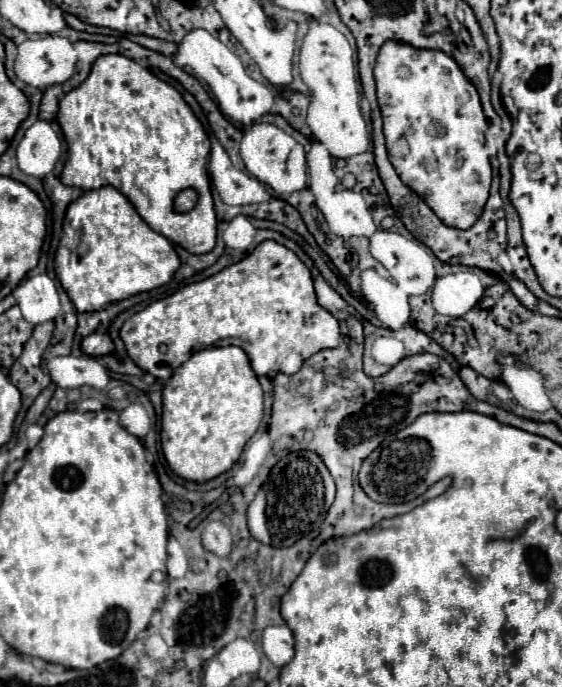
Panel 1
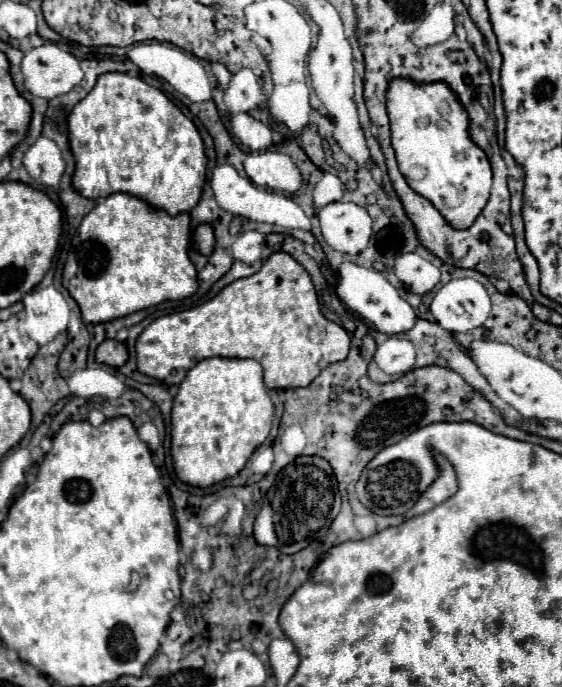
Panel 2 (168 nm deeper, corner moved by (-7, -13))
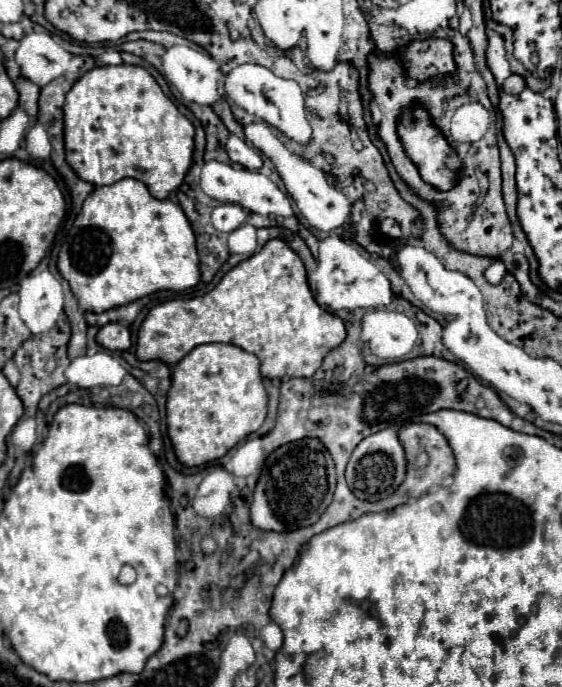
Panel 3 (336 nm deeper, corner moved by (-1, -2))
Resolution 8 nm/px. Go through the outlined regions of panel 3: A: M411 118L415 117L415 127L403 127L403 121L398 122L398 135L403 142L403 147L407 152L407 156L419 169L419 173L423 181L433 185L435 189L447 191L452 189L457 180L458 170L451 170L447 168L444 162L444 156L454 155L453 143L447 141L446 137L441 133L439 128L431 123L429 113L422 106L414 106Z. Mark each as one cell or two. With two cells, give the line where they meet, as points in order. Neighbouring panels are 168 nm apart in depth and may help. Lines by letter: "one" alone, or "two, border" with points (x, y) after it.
A: one

